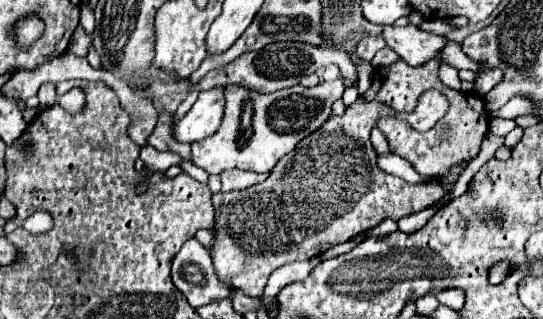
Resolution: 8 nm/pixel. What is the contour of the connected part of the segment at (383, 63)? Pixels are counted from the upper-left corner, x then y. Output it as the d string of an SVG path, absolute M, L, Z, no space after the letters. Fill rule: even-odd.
M385 47L378 51L371 61L371 65L377 69L378 67L388 67L400 57L389 47Z

